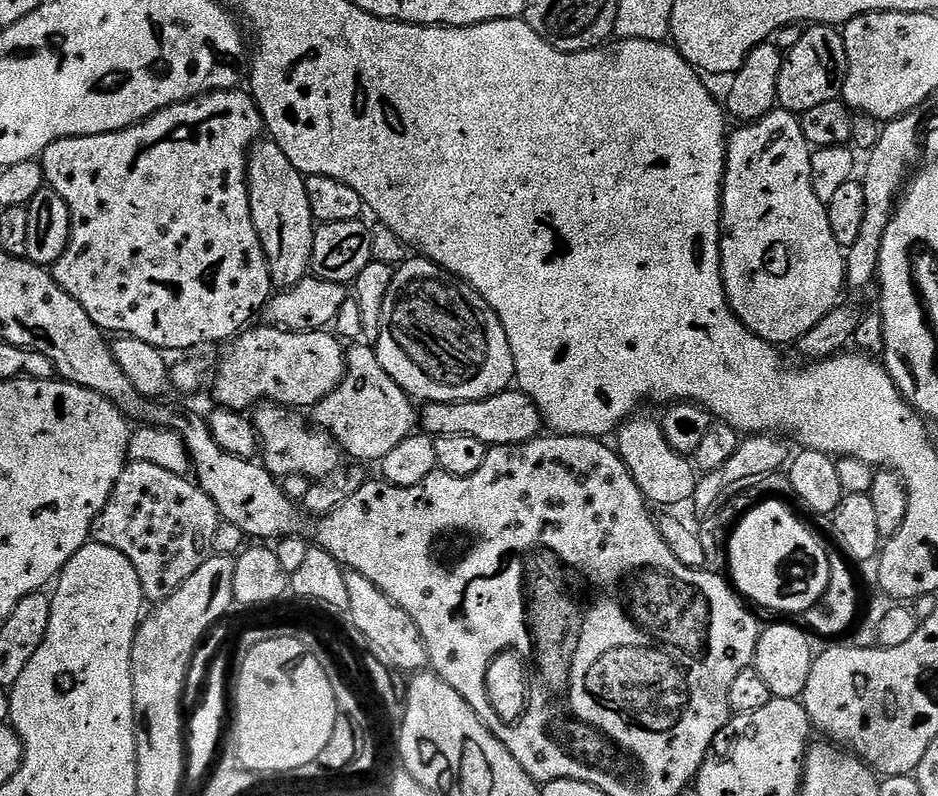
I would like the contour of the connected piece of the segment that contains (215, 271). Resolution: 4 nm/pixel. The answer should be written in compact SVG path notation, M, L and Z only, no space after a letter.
M229 90L207 92L205 96L183 100L180 104L158 110L147 120L133 124L131 128L97 136L71 136L50 145L42 157L44 178L47 187L54 189L70 210L70 242L62 258L58 258L58 262L50 268L58 286L62 286L62 290L66 290L66 294L70 294L70 298L74 298L74 302L78 302L78 306L82 306L82 310L90 314L92 321L104 333L133 336L142 342L150 342L150 346L168 354L180 352L183 348L196 348L199 344L216 344L219 340L228 342L239 336L255 321L252 319L255 318L256 311L259 308L261 311L267 305L274 292L268 259L262 250L258 230L254 230L248 197L248 154L264 131L264 120L251 95L244 90Z

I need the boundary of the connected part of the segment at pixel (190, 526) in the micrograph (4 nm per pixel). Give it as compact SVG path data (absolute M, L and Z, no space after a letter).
M134 460L124 465L106 506L94 522L91 539L126 554L134 570L138 570L145 601L159 602L170 598L208 559L214 530L218 530L221 519L220 511L199 484L170 474L162 466Z

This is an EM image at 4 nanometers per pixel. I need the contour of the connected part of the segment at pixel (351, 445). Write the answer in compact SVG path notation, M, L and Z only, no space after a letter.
M364 342L353 343L347 349L344 381L311 409L310 416L315 427L327 432L342 449L343 455L353 456L356 462L384 460L398 442L413 435L418 428L418 408L413 397L404 392L386 370L382 370L375 347Z

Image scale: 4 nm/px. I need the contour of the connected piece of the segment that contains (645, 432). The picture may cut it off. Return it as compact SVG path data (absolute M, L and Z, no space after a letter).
M639 416L629 419L618 429L614 444L620 453L620 459L630 470L645 500L653 505L684 503L687 505L693 499L698 481L698 472L693 461L678 454L670 446L670 442L666 442L659 419L647 420L646 417Z

